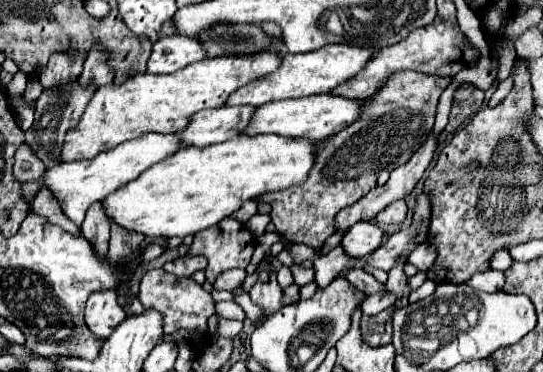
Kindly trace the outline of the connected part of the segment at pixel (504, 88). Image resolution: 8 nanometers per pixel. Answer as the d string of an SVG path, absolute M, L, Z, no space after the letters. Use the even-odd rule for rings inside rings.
M513 74L497 84L497 90L493 92L493 96L491 96L491 100L489 100L489 106L497 106L497 104L509 94L511 88L513 88Z

